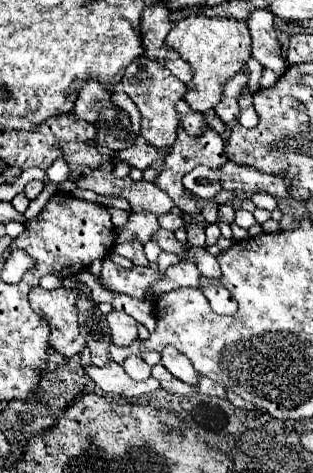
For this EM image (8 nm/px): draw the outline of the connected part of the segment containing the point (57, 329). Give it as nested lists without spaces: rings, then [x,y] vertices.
[[[37,286],[29,292],[31,308],[49,322],[51,330],[49,348],[61,354],[63,358],[79,354],[85,346],[83,336],[79,336],[75,298],[77,292],[63,286],[57,290],[45,290]]]

